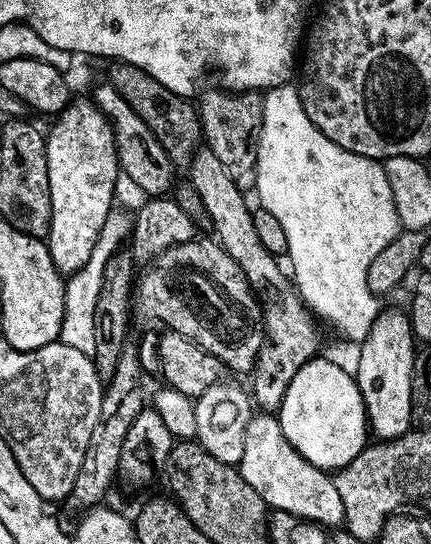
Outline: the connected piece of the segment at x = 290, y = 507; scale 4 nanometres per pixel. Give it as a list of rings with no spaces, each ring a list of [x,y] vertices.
[[[252,415],[249,426],[245,430],[245,454],[241,454],[241,462],[237,465],[239,473],[261,494],[261,498],[272,508],[293,514],[300,521],[320,526],[343,524],[343,507],[341,494],[337,494],[334,479],[328,473],[315,468],[293,446],[289,446],[289,438],[279,425],[278,415]]]

